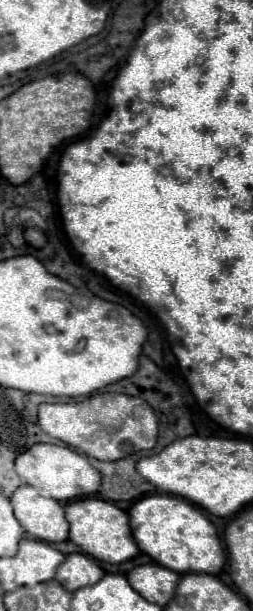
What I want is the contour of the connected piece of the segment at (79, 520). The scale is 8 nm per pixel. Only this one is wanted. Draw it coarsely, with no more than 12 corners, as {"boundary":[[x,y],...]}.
{"boundary":[[102,498],[66,504],[70,540],[100,562],[134,558],[128,514]]}

